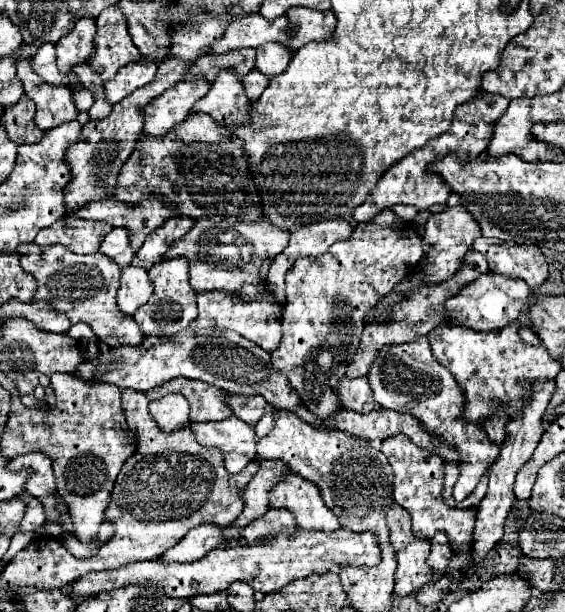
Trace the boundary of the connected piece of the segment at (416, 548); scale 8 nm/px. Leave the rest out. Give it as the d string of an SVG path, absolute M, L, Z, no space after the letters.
M398 504L388 510L386 524L390 528L390 544L394 546L398 560L394 594L408 596L432 580L432 568L426 564L430 542L412 534L410 514L406 514Z

